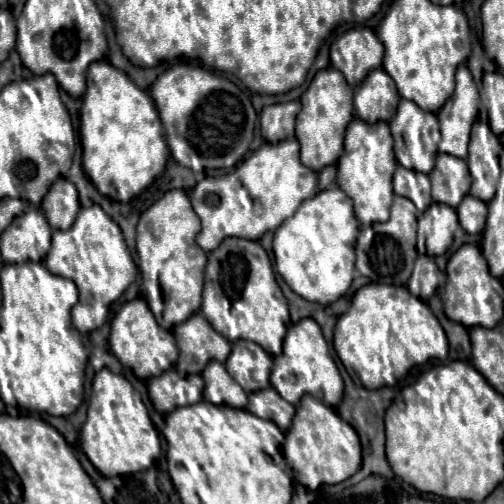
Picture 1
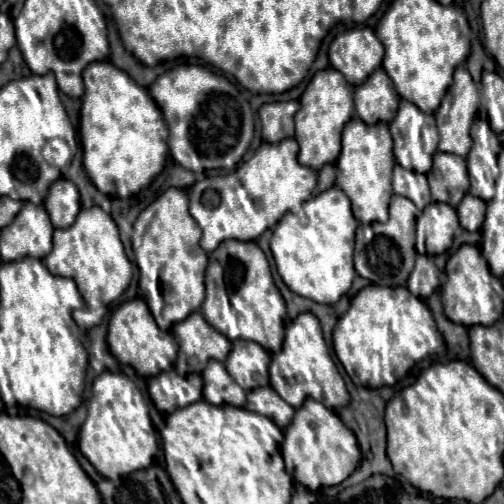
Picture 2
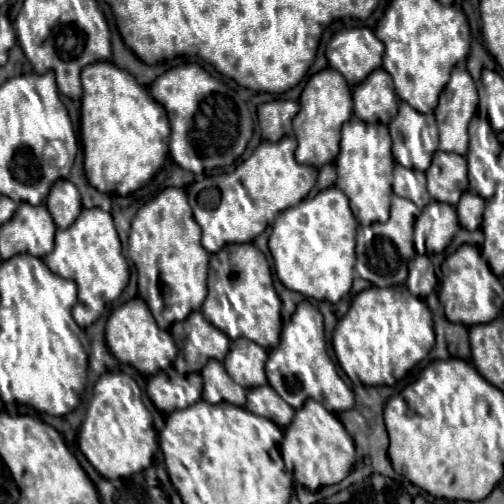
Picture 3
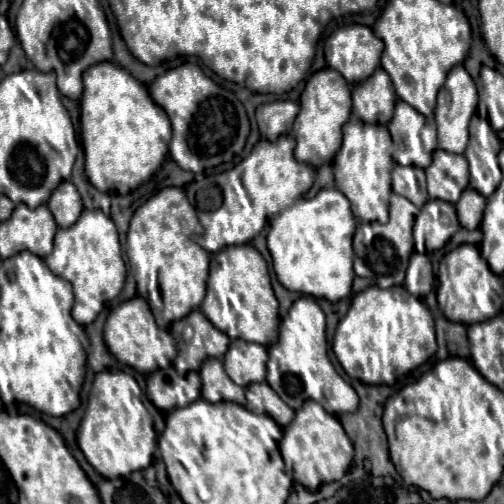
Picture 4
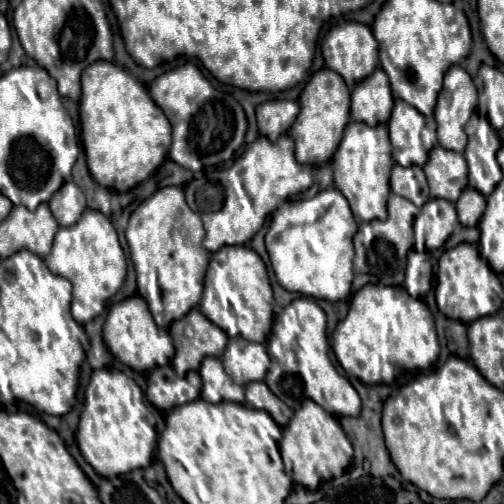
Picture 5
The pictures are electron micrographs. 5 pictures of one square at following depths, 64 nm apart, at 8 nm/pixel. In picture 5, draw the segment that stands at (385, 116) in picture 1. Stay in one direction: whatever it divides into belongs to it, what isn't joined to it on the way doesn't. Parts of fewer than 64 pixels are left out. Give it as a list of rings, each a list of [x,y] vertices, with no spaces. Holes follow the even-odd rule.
[[[378,66],[352,90],[352,118],[368,126],[386,124],[394,106],[394,96],[386,72]]]

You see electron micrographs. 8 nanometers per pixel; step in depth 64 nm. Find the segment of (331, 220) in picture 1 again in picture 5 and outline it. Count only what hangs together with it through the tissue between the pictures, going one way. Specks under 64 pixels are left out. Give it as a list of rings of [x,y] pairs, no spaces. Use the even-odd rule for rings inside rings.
[[[336,188],[322,190],[308,200],[284,204],[272,215],[266,232],[266,248],[278,282],[290,292],[300,292],[312,298],[332,302],[346,298],[354,278],[352,236],[356,230],[358,224],[352,216],[350,204]]]

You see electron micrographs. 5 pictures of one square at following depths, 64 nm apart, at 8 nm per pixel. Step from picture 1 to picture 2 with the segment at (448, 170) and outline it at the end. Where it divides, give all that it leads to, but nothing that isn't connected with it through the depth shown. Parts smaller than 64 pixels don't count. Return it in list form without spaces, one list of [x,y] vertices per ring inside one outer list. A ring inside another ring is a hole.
[[[436,152],[432,170],[426,176],[432,190],[432,200],[450,204],[452,208],[458,206],[470,188],[466,160],[456,154]]]

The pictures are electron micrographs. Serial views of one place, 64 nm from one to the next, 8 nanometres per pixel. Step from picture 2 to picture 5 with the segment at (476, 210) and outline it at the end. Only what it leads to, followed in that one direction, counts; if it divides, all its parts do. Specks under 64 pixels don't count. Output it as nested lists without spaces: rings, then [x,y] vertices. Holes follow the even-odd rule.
[[[466,188],[460,196],[460,200],[456,202],[456,212],[458,212],[460,224],[476,226],[480,222],[480,216],[484,214],[484,204],[486,204],[486,198],[478,190]]]

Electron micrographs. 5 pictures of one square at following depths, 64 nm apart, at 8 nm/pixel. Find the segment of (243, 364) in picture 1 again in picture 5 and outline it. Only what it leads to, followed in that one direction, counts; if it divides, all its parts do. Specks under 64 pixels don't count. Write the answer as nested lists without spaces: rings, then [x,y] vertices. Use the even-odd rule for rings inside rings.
[[[236,336],[236,338],[230,338],[228,348],[222,356],[222,364],[224,364],[224,370],[228,372],[228,376],[236,384],[246,386],[248,382],[264,380],[270,358],[268,358],[264,344],[248,342],[248,340]]]

